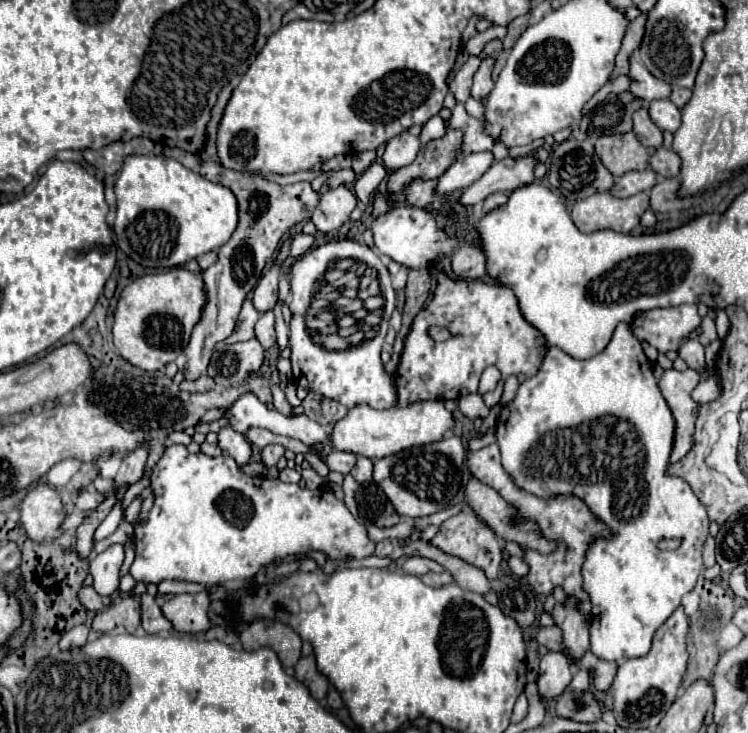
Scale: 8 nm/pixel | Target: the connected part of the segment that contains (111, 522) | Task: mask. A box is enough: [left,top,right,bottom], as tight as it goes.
[95,504,121,540]

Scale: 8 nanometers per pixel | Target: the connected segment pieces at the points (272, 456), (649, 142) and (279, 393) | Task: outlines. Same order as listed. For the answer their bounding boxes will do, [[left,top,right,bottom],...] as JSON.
[[261,444,285,468],[633,108,663,148],[269,370,291,414]]

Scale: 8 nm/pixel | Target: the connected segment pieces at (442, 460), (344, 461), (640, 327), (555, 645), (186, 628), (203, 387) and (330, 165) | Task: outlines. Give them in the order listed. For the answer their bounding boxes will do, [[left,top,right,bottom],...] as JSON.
[[373,434,465,518],[325,450,357,474],[631,304,701,352],[531,626,565,652],[161,592,211,634],[179,376,215,392],[322,154,352,171]]

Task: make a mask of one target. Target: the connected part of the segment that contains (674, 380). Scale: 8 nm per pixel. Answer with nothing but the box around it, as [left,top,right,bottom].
[659,368,699,464]

